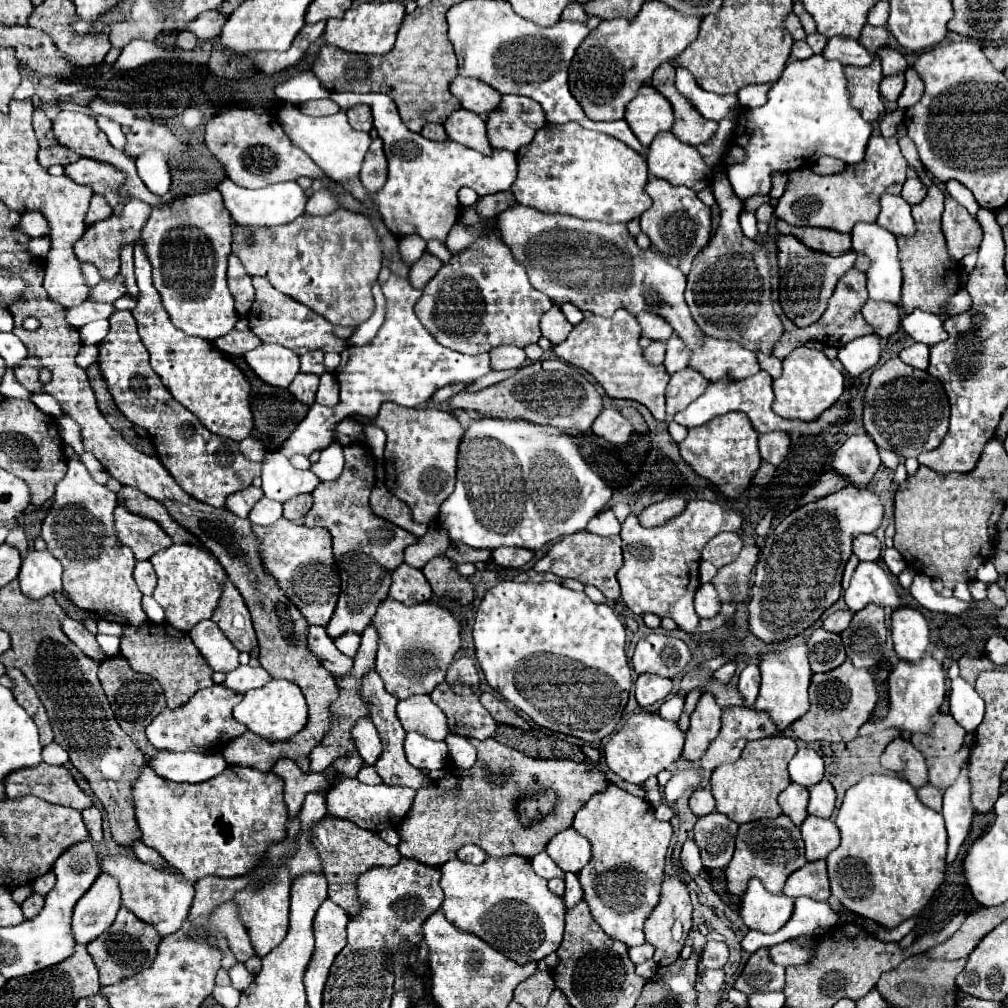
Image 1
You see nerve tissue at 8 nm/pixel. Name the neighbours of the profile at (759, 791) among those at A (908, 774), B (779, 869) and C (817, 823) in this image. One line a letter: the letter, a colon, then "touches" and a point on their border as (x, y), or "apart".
A: apart
B: touches (761, 818)
C: apart

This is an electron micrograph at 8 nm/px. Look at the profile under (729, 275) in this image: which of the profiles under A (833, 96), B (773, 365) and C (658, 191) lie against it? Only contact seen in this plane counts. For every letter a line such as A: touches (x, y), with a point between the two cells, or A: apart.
A: touches (731, 185)
B: touches (764, 353)
C: touches (701, 250)

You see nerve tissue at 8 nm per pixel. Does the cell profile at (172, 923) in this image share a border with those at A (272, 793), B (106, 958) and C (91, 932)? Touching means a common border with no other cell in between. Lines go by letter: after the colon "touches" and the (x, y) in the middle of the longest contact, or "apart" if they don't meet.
A: touches (180, 873)
B: touches (141, 920)
C: touches (117, 885)

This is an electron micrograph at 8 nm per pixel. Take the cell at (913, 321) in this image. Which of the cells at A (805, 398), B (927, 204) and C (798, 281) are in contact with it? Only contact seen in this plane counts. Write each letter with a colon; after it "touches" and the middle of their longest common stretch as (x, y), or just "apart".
A: apart
B: touches (925, 311)
C: apart

